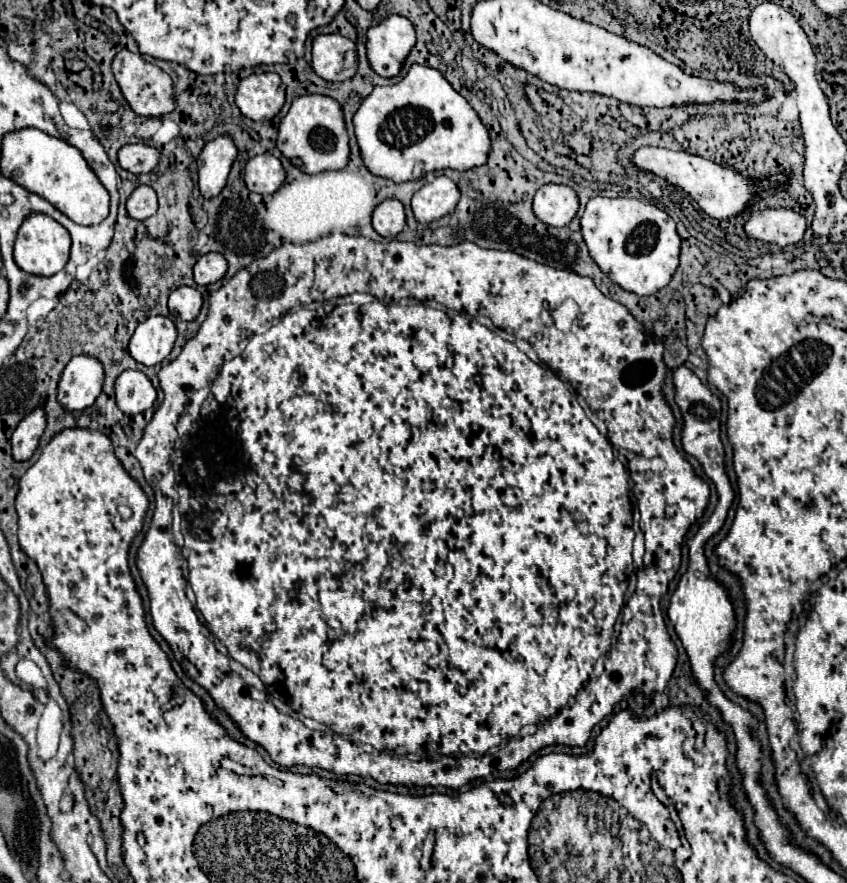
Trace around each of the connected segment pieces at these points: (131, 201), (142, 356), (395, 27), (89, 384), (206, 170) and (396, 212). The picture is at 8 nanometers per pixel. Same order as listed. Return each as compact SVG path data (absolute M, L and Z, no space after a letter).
M138 186L132 196L128 198L128 214L136 220L146 220L152 214L156 214L158 210L158 200L156 200L156 192L152 186Z
M148 316L132 334L128 350L144 366L160 364L174 348L176 326L166 316Z
M390 16L368 30L366 50L370 66L384 78L400 74L402 64L416 44L416 32L408 18Z
M74 356L60 378L58 400L64 410L84 410L94 404L102 390L104 366L94 356Z
M220 136L204 146L198 156L198 188L204 198L216 198L224 190L236 154L236 146L226 136Z
M384 200L376 206L374 216L372 216L374 230L384 236L384 238L394 238L404 226L406 226L406 216L404 216L404 206L398 200Z

